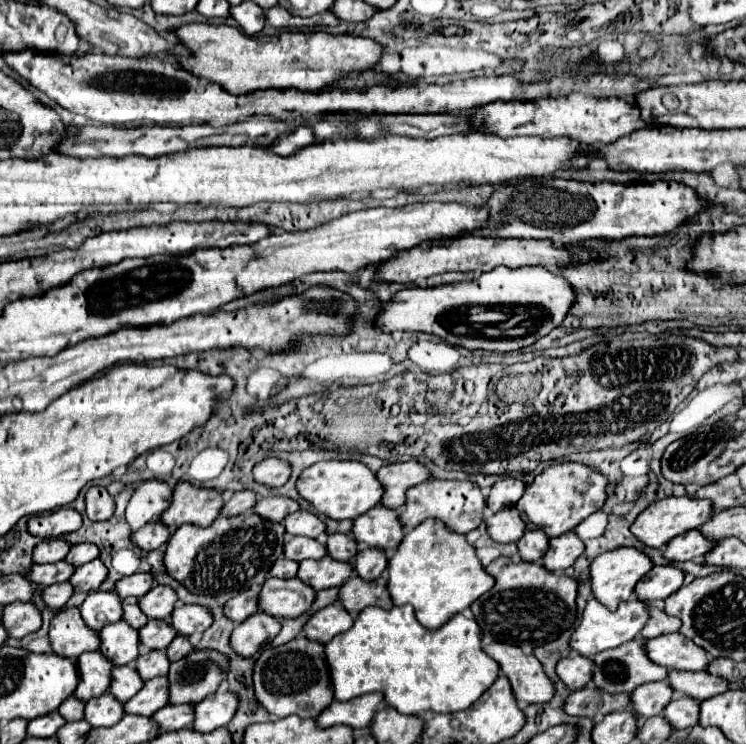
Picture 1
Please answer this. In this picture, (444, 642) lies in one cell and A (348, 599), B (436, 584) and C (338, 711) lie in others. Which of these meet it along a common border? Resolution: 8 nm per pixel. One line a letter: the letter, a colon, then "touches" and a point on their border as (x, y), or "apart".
A: touches (373, 606)
B: touches (419, 621)
C: touches (359, 696)

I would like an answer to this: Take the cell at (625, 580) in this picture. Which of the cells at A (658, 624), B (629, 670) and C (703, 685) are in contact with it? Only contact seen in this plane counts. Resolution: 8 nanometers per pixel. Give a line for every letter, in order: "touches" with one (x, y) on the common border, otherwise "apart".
A: apart
B: apart
C: apart

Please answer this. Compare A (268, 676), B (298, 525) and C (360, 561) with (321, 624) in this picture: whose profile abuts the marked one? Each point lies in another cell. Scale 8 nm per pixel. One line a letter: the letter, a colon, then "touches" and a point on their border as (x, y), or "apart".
A: touches (312, 640)
B: apart
C: apart

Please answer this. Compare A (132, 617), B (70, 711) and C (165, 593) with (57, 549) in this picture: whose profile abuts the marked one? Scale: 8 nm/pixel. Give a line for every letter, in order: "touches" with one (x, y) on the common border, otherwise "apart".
A: apart
B: apart
C: apart

